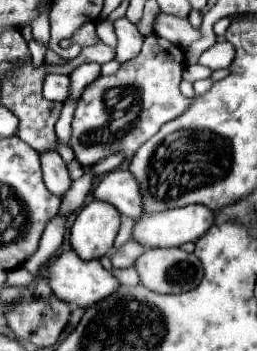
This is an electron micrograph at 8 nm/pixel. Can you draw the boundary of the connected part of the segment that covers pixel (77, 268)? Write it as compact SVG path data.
M63 251L49 263L49 287L53 295L65 303L73 303L79 307L89 307L89 303L97 303L97 299L105 299L105 295L111 295L117 291L119 281L103 269L99 261L83 261L75 251Z

